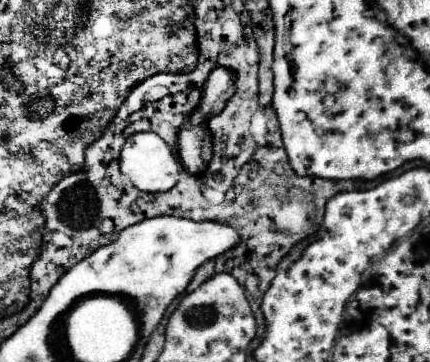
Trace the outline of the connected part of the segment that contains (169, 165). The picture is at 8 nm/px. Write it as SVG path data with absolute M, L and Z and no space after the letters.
M154 132L132 134L120 152L120 172L142 192L166 192L176 186L180 164L168 144Z

